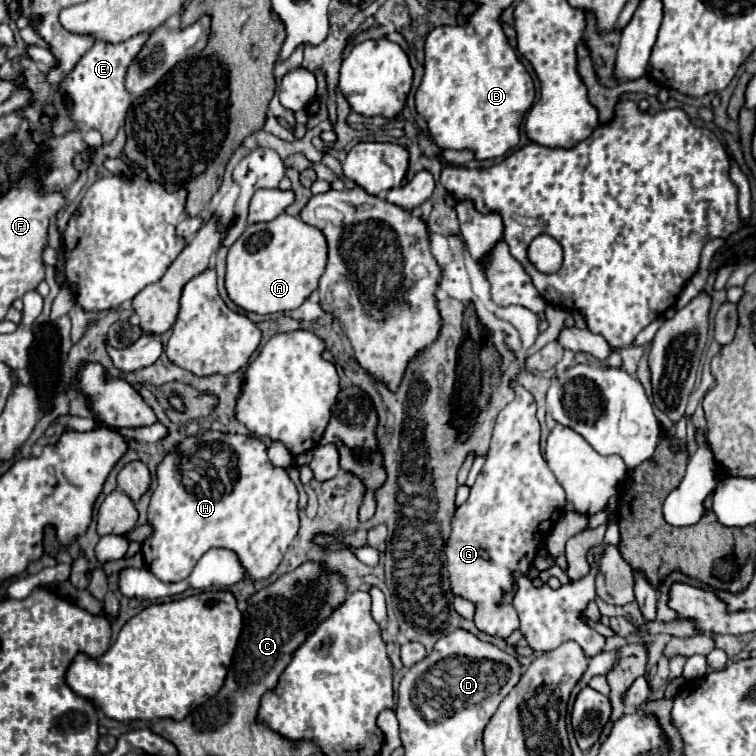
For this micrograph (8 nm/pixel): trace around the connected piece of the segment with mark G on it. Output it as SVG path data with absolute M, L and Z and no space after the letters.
M514 384L516 398L510 402L496 418L492 444L488 450L488 460L482 466L476 484L470 488L468 500L454 510L452 516L452 532L446 542L446 556L448 556L448 576L450 576L450 590L454 596L466 598L476 604L476 628L488 636L506 638L518 628L518 616L510 606L508 596L512 596L512 582L514 572L526 574L538 556L540 548L544 548L548 534L560 520L562 512L566 510L566 494L552 470L548 468L542 452L540 452L540 422L536 418L536 402L534 396Z

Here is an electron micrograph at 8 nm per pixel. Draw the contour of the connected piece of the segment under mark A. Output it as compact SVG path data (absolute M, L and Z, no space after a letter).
M282 212L270 222L250 224L230 246L226 260L226 290L234 304L246 312L274 314L298 308L324 274L328 244L324 234L296 216Z

